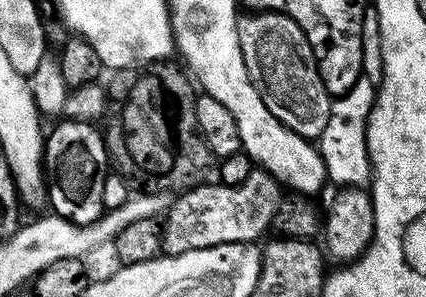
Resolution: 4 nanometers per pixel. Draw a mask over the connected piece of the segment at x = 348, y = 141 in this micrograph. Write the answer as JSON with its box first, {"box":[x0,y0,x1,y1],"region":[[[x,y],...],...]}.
{"box":[319,75,375,189],"region":[[[365,75],[352,81],[343,95],[330,103],[327,126],[323,126],[323,134],[319,137],[319,151],[325,163],[326,177],[339,184],[337,186],[364,189],[370,183],[373,163],[367,150],[367,130],[374,103],[375,86]]]}

